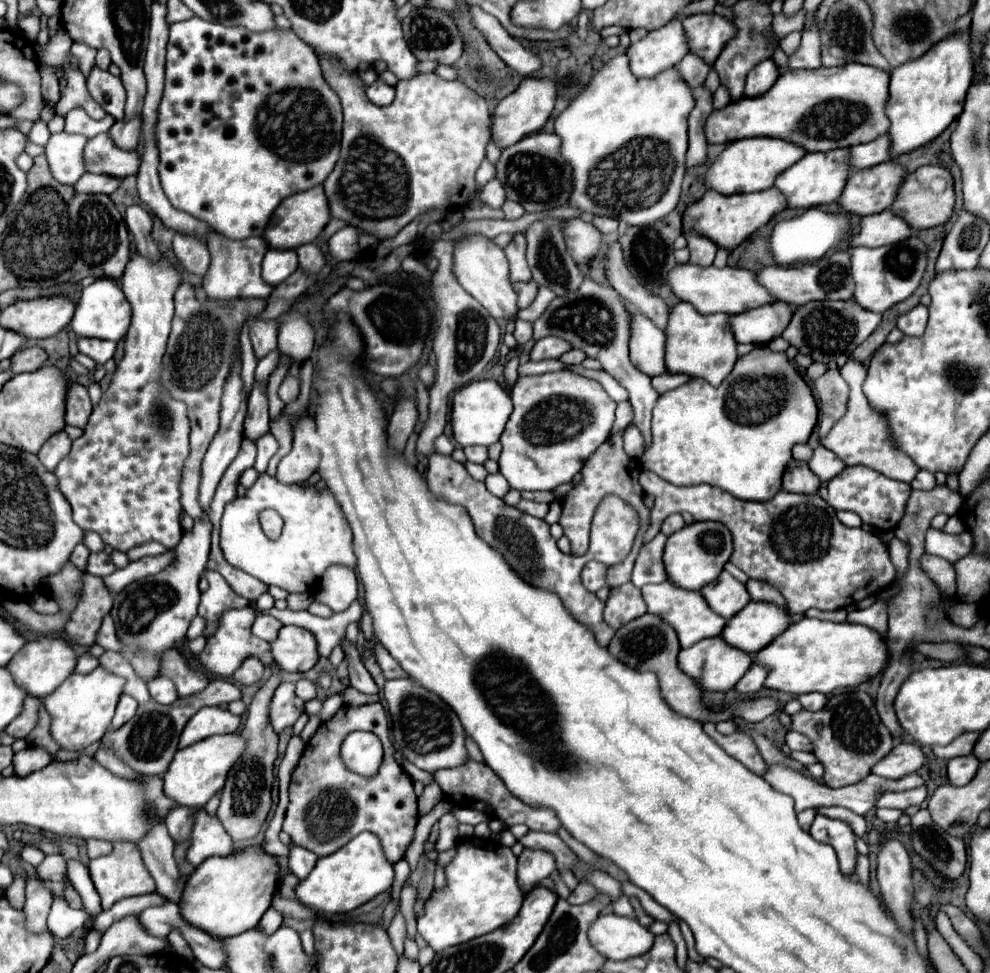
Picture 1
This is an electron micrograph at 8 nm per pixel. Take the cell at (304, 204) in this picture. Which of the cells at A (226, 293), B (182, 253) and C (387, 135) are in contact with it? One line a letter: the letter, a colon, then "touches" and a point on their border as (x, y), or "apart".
A: touches (266, 241)
B: apart
C: touches (328, 201)

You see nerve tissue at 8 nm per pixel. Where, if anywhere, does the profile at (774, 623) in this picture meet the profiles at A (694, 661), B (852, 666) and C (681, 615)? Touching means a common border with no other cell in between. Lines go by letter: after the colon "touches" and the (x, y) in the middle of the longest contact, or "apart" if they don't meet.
A: touches (735, 646)
B: touches (774, 639)
C: touches (724, 627)

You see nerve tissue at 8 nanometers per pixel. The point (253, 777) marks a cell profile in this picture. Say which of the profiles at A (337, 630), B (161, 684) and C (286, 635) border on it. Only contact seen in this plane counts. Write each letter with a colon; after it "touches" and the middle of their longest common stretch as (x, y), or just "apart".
A: apart
B: apart
C: touches (278, 665)

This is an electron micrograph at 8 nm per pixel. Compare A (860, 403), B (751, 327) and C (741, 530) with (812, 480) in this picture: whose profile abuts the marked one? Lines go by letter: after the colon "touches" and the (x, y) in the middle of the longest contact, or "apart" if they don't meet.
A: apart
B: apart
C: touches (798, 493)

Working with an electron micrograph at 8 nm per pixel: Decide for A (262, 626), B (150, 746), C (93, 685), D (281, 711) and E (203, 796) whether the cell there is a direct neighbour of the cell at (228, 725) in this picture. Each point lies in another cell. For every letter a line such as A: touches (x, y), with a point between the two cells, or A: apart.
A: apart
B: touches (191, 717)
C: apart
D: apart
E: touches (208, 737)

